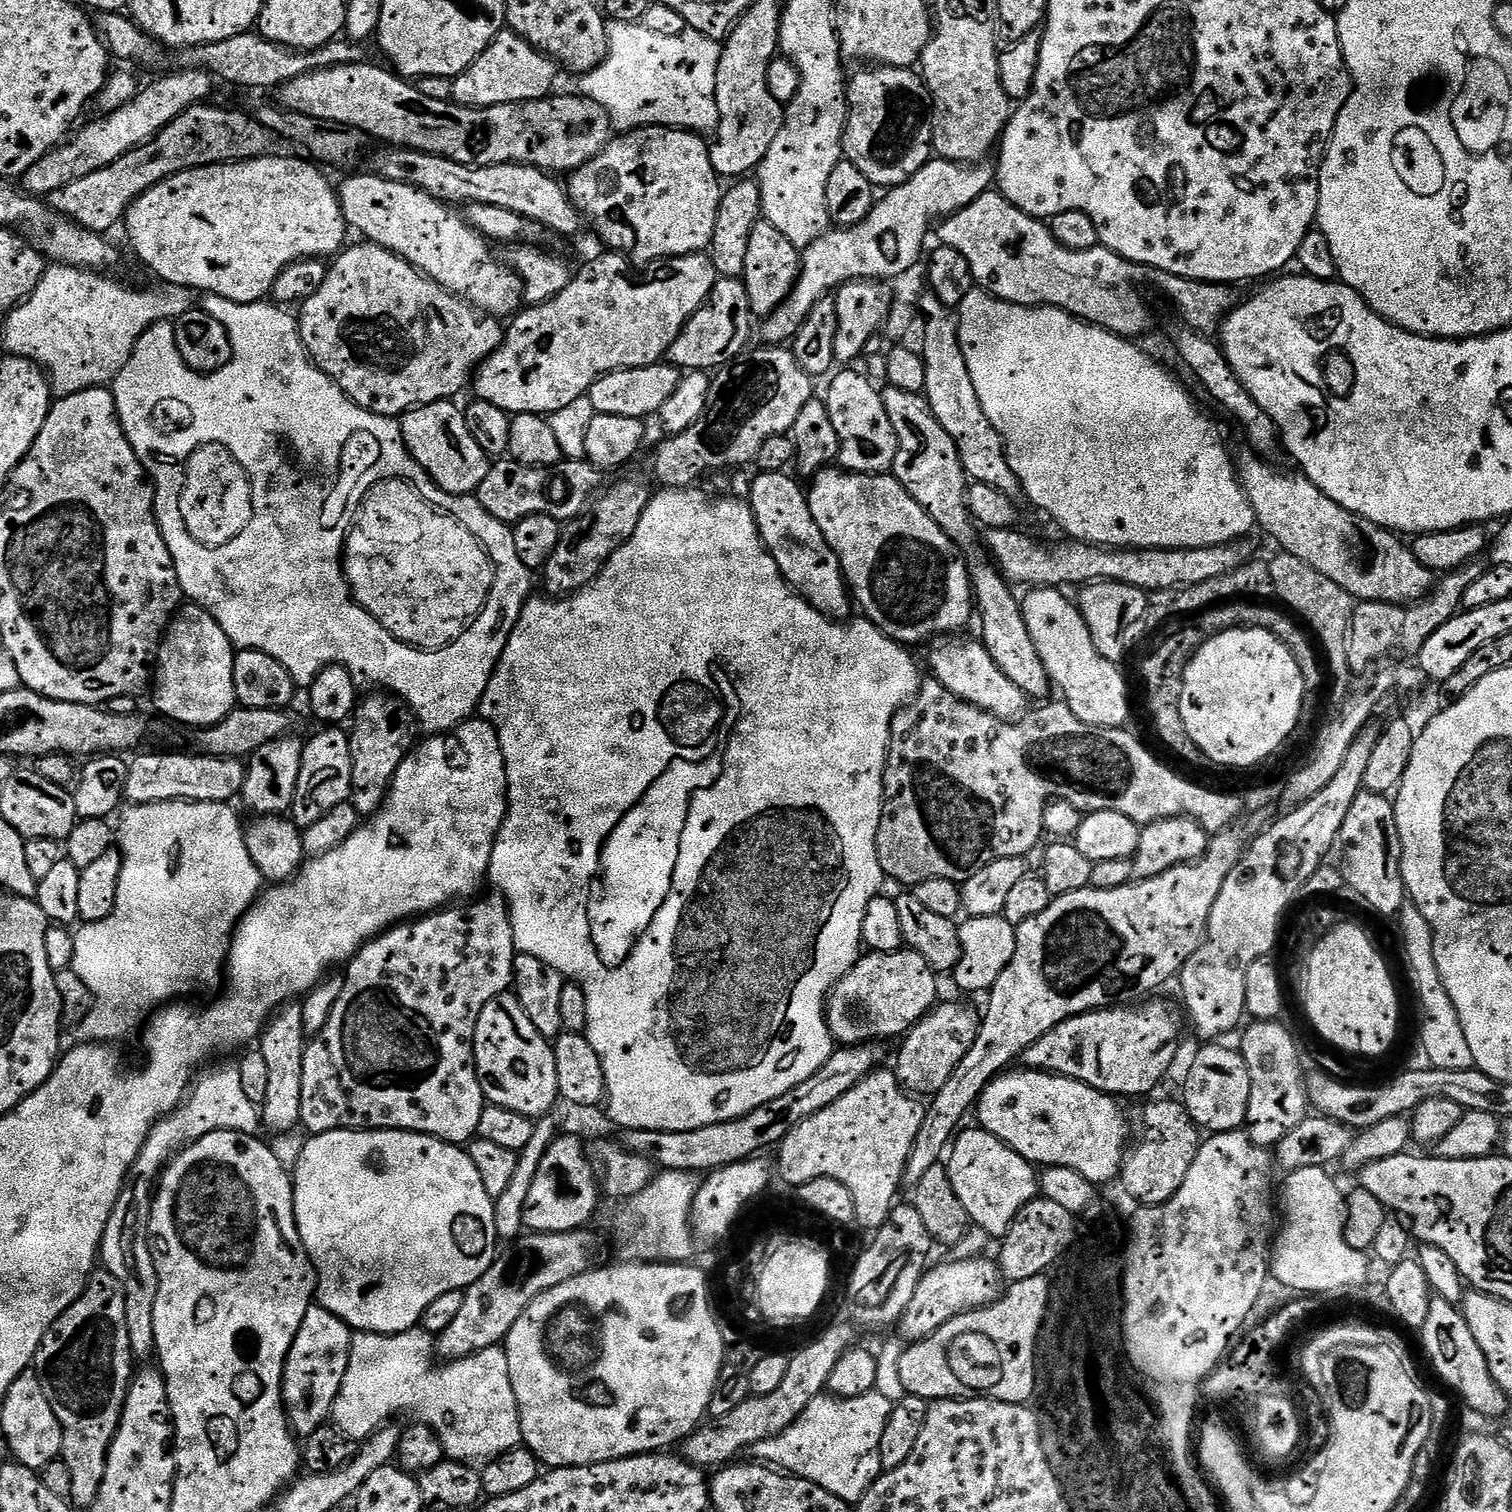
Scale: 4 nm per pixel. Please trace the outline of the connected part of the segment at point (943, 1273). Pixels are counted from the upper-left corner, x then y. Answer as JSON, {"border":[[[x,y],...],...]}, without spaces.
{"border":[[[977,1258],[947,1262],[941,1268],[929,1267],[920,1277],[914,1290],[914,1298],[906,1306],[898,1321],[899,1339],[904,1342],[924,1340],[937,1332],[950,1318],[972,1312],[975,1308],[984,1308],[1000,1299],[1002,1295],[1002,1277],[995,1259]]]}

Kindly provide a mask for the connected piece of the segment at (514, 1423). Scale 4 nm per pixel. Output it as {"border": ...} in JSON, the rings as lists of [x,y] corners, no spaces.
{"border":[[[419,1326],[409,1332],[395,1332],[393,1336],[356,1332],[350,1346],[346,1378],[342,1378],[342,1390],[338,1390],[338,1398],[332,1407],[331,1423],[353,1442],[363,1442],[393,1418],[400,1418],[396,1416],[413,1412],[419,1423],[430,1426],[438,1434],[445,1457],[473,1466],[498,1458],[511,1448],[521,1447],[518,1402],[514,1398],[514,1386],[510,1386],[510,1366],[503,1347],[487,1348],[461,1360],[441,1363],[440,1369],[432,1368],[432,1360],[433,1333]]]}

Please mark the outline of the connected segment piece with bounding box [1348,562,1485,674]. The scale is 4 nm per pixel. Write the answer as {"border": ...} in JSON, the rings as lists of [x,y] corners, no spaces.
{"border":[[[1473,562],[1465,564],[1462,570],[1441,575],[1430,598],[1417,600],[1415,604],[1383,604],[1373,600],[1357,603],[1348,635],[1348,657],[1353,673],[1367,673],[1373,666],[1387,661],[1384,659],[1391,652],[1405,652],[1415,657],[1422,650],[1426,638],[1430,638],[1438,626],[1446,626],[1448,619],[1461,611],[1466,586],[1482,578],[1484,570],[1483,563]]]}

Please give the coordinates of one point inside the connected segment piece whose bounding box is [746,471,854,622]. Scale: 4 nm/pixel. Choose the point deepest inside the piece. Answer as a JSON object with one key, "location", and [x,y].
{"location":[809,564]}

